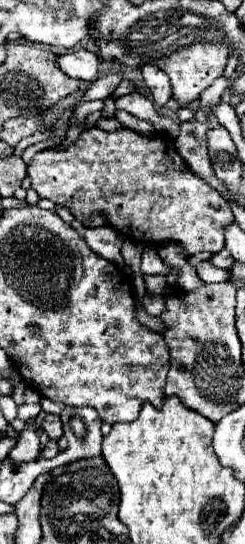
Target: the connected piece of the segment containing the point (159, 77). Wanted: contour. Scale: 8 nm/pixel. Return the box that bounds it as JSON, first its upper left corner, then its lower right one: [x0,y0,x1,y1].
[141,64,171,106]

